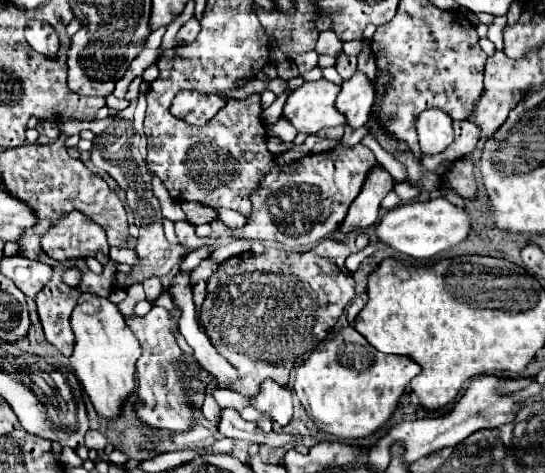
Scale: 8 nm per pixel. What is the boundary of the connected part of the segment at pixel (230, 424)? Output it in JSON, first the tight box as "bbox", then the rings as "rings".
{"bbox":[218,409,294,447],"rings":[[[222,409],[220,421],[218,421],[218,431],[230,439],[244,439],[250,443],[266,443],[270,447],[280,447],[280,445],[286,445],[288,441],[294,439],[292,435],[286,435],[286,433],[282,433],[282,435],[278,435],[274,431],[264,433],[256,427],[256,423],[244,421],[240,417],[240,413],[234,409]]]}

